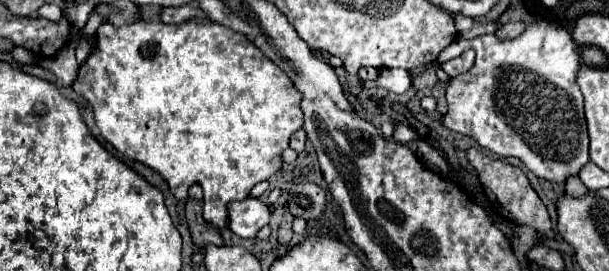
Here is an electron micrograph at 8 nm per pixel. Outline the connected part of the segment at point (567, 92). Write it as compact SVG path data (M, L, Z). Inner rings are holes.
M538 21L528 25L528 31L516 39L498 39L490 33L462 41L462 45L470 45L476 51L476 61L470 71L450 79L446 87L448 113L442 117L442 125L472 137L482 149L498 157L520 159L536 177L564 183L568 175L578 173L580 167L588 163L588 133L584 99L576 87L580 53L570 33L554 23Z

